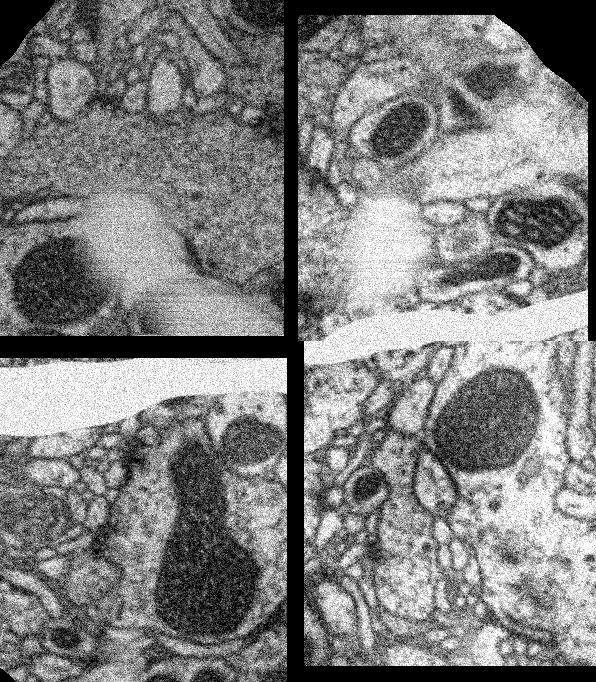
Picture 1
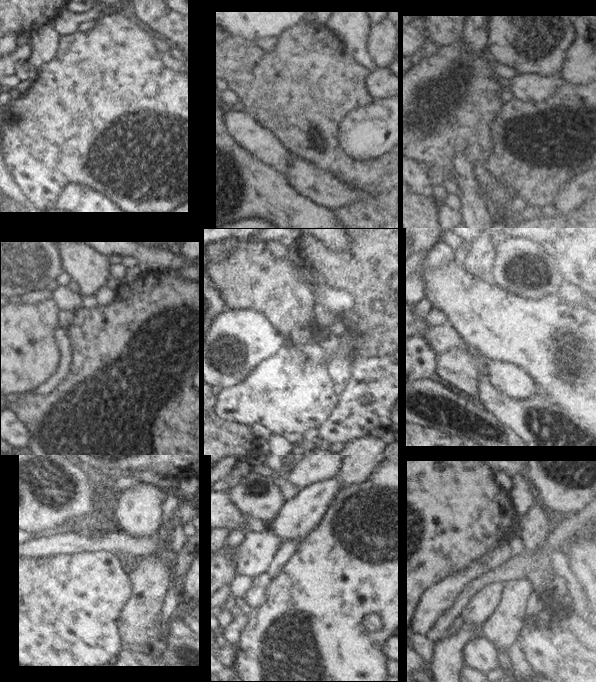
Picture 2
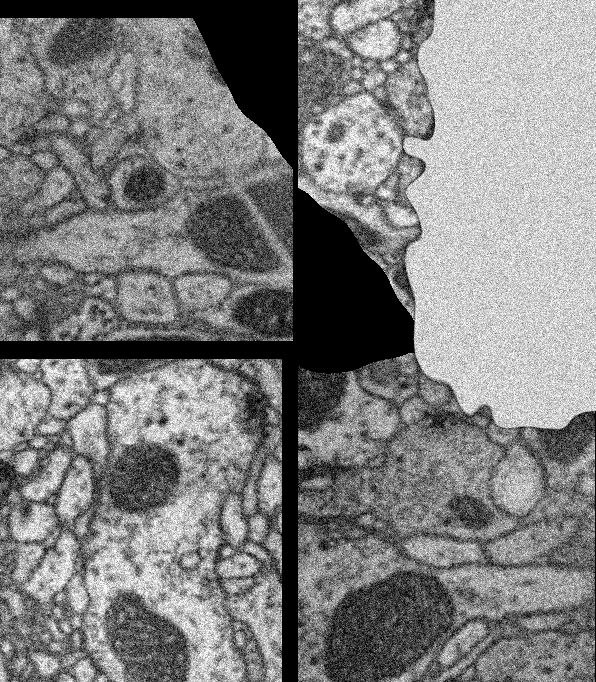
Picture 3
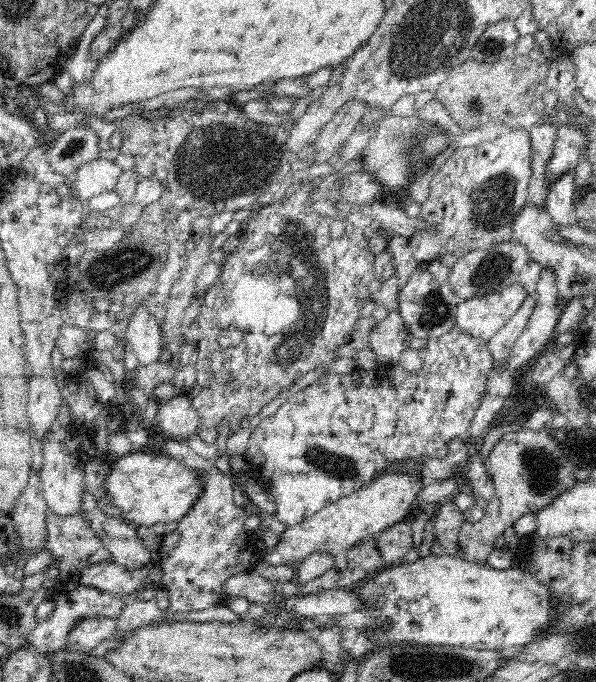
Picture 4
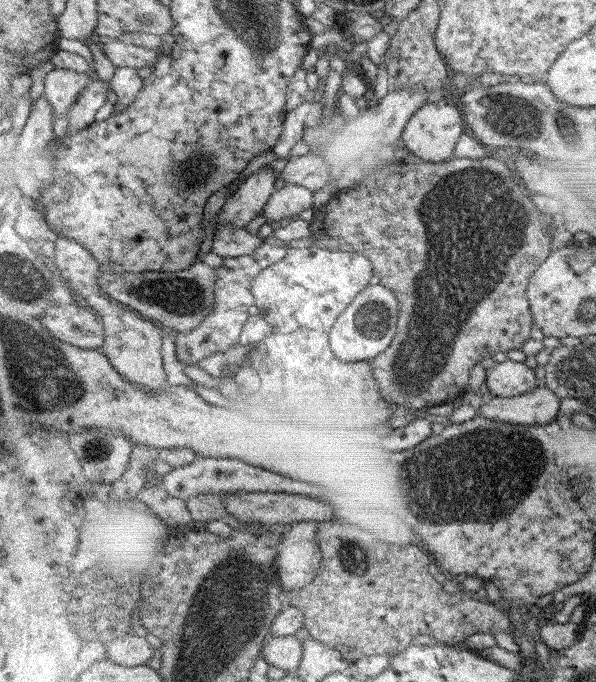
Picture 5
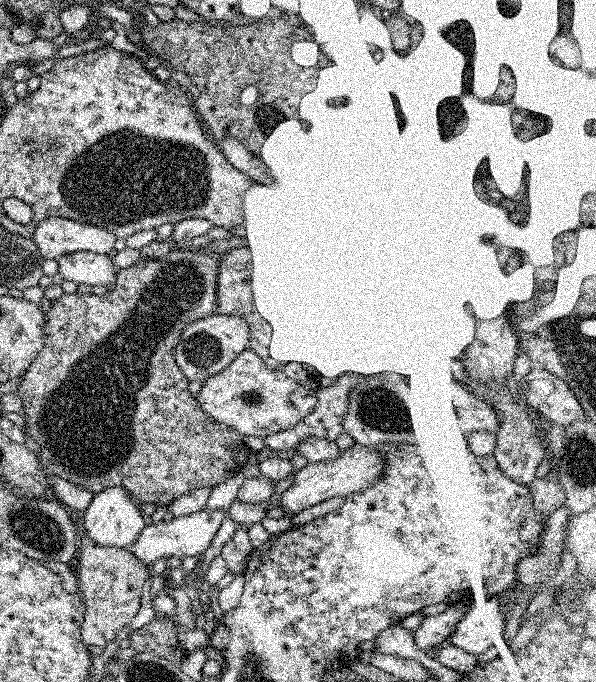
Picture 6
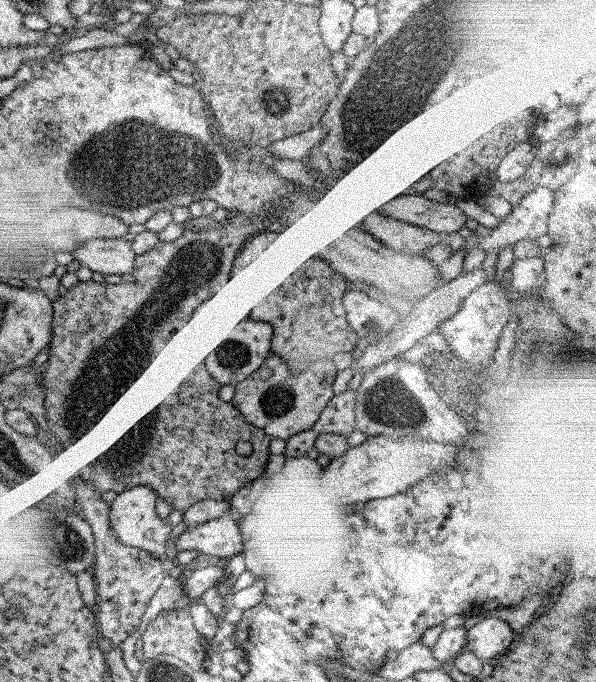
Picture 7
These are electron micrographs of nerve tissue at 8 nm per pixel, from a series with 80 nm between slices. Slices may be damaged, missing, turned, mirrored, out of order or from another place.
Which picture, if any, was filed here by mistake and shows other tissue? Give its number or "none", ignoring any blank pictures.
4

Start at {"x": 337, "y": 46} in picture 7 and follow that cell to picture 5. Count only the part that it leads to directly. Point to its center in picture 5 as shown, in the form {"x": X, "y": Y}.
{"x": 319, "y": 659}

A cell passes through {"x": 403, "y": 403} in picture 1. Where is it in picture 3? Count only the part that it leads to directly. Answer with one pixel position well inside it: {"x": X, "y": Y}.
{"x": 56, "y": 464}

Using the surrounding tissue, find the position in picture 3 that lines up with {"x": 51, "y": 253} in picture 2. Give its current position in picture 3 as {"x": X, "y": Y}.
{"x": 332, "y": 47}

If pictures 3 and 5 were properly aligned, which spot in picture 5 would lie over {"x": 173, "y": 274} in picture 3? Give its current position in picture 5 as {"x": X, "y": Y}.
{"x": 101, "y": 355}

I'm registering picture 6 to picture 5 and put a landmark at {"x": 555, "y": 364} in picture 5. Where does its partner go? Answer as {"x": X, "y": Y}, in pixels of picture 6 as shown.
{"x": 33, "y": 270}

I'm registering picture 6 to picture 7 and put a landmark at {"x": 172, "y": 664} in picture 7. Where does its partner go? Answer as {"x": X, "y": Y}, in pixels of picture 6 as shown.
{"x": 156, "y": 666}

